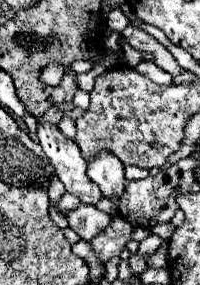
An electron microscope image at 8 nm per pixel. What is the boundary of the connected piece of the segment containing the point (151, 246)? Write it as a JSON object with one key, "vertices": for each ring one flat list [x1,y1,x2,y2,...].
{"vertices":[[149,235,149,237,147,237,147,239,143,239,139,245,141,245,141,247,139,247,139,251,137,251,137,253,139,253,139,257,141,257,141,259,145,259,145,261,147,261,147,259,149,259,149,257,151,257,151,255,153,255,161,245,163,245,163,239,161,239,161,237,157,237,157,235]]}

